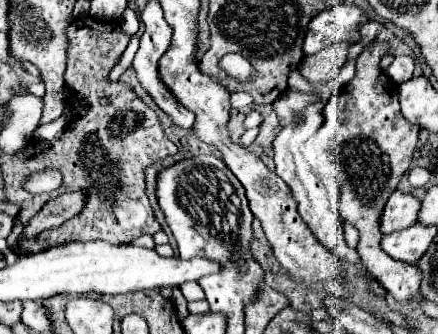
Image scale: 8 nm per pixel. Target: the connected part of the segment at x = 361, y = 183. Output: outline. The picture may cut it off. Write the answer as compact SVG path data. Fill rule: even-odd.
M378 39L364 45L360 57L356 59L354 79L346 83L339 93L334 93L324 106L323 125L328 125L332 139L336 169L336 179L332 179L332 183L336 185L338 195L336 207L340 217L360 231L360 243L356 249L362 263L398 303L410 303L420 297L418 285L422 281L422 273L418 273L418 265L394 261L380 247L382 231L378 229L382 205L386 205L390 193L394 193L400 179L410 169L420 131L418 125L412 125L400 113L398 85L394 85L394 81L390 81L390 77L386 77L380 69L380 61L388 49L390 43Z

